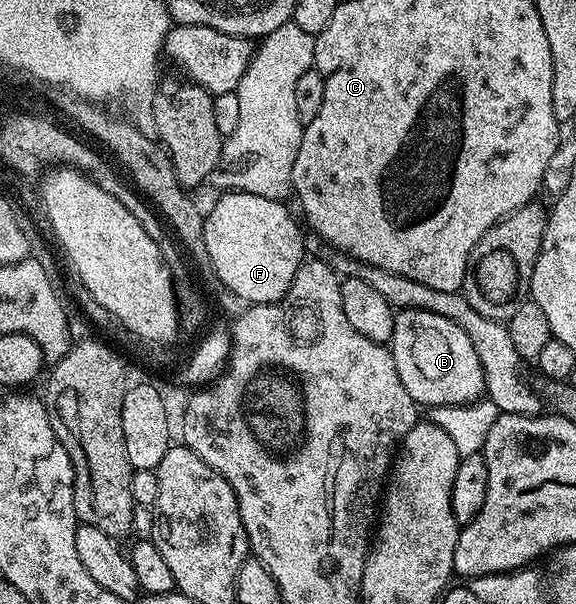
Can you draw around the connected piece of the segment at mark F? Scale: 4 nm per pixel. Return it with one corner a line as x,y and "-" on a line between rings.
247,192
221,193
222,197
205,213
204,242
207,243
208,257
218,275
218,284
235,292
247,305
271,304
280,299
292,286
296,270
304,263
302,256
302,232
294,216
283,201
264,198
260,194

